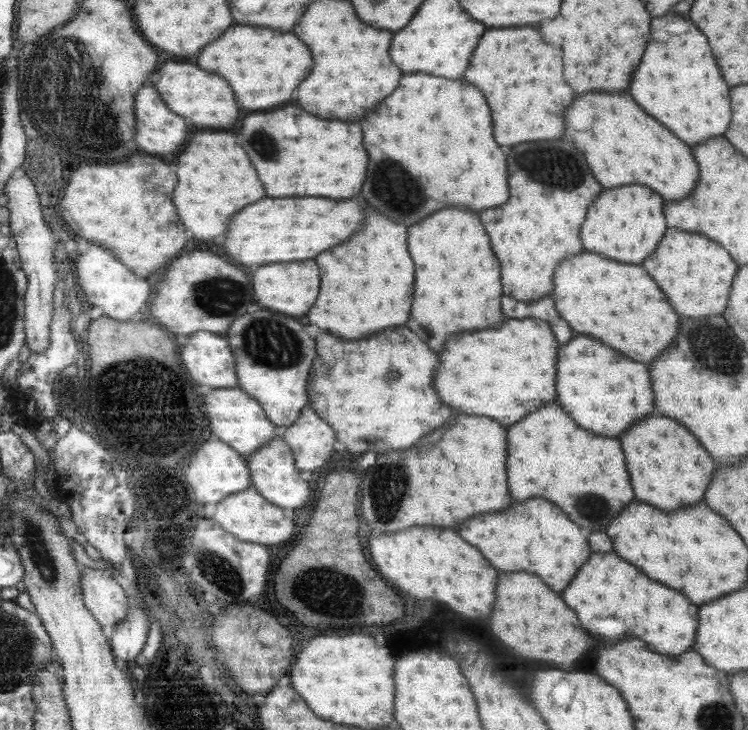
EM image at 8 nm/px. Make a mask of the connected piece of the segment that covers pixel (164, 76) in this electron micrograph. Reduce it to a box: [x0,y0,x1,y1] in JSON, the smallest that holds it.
[154,62,238,128]

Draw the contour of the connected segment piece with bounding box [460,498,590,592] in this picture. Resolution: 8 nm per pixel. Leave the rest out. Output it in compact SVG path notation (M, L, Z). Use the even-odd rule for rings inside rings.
M530 498L512 504L502 512L490 512L486 516L486 524L484 516L478 514L466 520L466 524L460 526L460 532L470 540L470 544L478 544L478 548L486 552L486 560L490 560L494 568L506 572L534 572L536 576L542 576L554 592L562 592L572 582L590 554L590 546L582 536L582 530L568 520L560 508L554 508L554 504L544 498Z

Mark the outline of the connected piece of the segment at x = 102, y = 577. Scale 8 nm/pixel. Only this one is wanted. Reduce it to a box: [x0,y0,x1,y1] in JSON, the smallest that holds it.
[83,569,128,635]

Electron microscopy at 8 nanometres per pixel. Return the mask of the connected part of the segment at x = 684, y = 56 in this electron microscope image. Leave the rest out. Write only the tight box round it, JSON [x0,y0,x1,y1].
[630,16,732,146]

